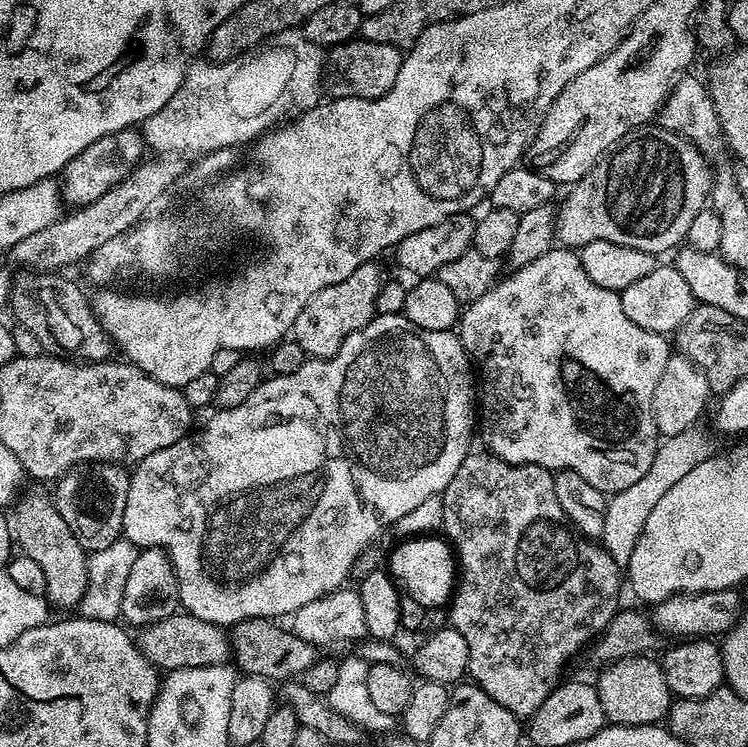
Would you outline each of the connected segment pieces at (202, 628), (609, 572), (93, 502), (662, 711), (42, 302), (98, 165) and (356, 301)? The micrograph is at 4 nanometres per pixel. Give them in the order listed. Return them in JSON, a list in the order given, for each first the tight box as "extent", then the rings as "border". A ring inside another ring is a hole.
[{"extent":[138,610,232,673],"border":[[[183,610],[176,611],[170,618],[162,618],[162,622],[143,625],[139,632],[138,643],[142,654],[157,670],[165,673],[198,666],[218,666],[232,660],[229,633],[221,625],[202,622],[202,618],[194,618]]]},{"extent":[442,451,622,718],"border":[[[473,451],[458,466],[458,474],[450,478],[450,486],[443,490],[442,518],[444,519],[443,535],[450,541],[455,555],[458,557],[458,583],[450,601],[450,626],[466,638],[466,646],[470,650],[468,659],[468,676],[471,683],[477,684],[494,702],[506,706],[516,716],[530,718],[546,702],[546,698],[556,687],[558,681],[565,675],[564,667],[579,654],[587,649],[592,641],[604,631],[604,628],[617,614],[620,604],[620,584],[622,588],[621,565],[610,558],[603,543],[582,536],[575,526],[566,518],[558,497],[554,494],[554,475],[549,469],[537,464],[507,464],[505,460],[489,454],[487,451]]]},{"extent":[54,462,129,554],"border":[[[93,462],[77,466],[55,481],[54,499],[58,514],[66,518],[66,526],[74,530],[85,552],[91,554],[105,550],[116,540],[121,539],[129,475],[127,467],[107,462]]]},{"extent":[595,655,674,726],"border":[[[651,655],[627,656],[607,665],[595,681],[598,702],[602,702],[604,719],[608,724],[622,726],[646,726],[660,724],[674,703],[672,692],[666,686],[666,674],[662,674],[659,659]]]},{"extent":[10,271,114,362],"border":[[[33,271],[31,274],[24,276],[15,281],[12,294],[10,297],[10,309],[16,315],[16,324],[19,327],[30,330],[38,342],[42,342],[45,353],[62,356],[69,360],[77,362],[95,362],[97,360],[106,360],[113,355],[114,345],[108,339],[100,320],[96,316],[95,310],[92,309],[89,297],[84,297],[84,292],[72,280],[67,280],[67,275],[54,272]]]},{"extent":[58,128,146,206],"border":[[[123,128],[121,132],[110,134],[106,138],[98,138],[82,154],[78,154],[64,168],[58,180],[58,192],[68,206],[83,206],[102,198],[106,190],[118,186],[141,163],[146,156],[146,145],[143,135],[131,128]]]},{"extent":[290,262,385,358],"border":[[[373,262],[358,266],[350,278],[342,278],[342,282],[334,282],[334,286],[326,286],[326,290],[318,290],[306,306],[302,306],[302,314],[294,322],[290,336],[291,339],[302,346],[305,357],[308,358],[327,358],[333,356],[354,334],[354,330],[362,330],[377,315],[376,299],[378,290],[384,285],[385,273],[380,273],[379,263]]]}]

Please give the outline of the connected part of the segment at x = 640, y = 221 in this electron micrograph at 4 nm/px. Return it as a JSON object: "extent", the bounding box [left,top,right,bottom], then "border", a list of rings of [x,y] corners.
{"extent":[556,126,714,254],"border":[[[659,126],[640,127],[622,137],[582,179],[567,189],[568,197],[556,213],[556,240],[573,250],[601,240],[653,254],[671,253],[685,243],[690,222],[709,203],[714,172],[708,169],[708,164],[709,157],[702,155],[685,136]]]}

